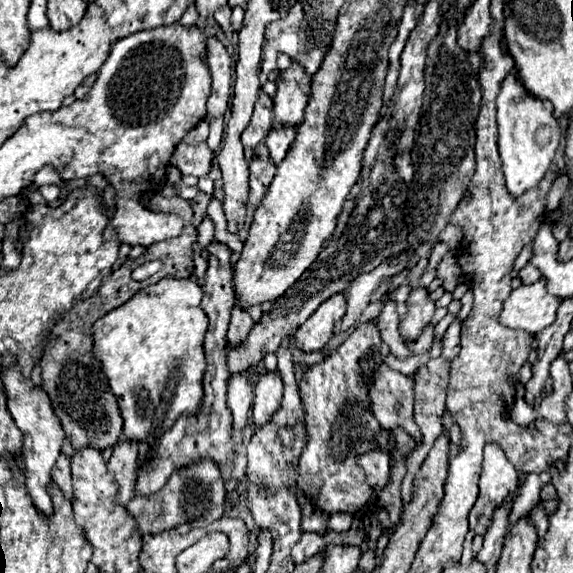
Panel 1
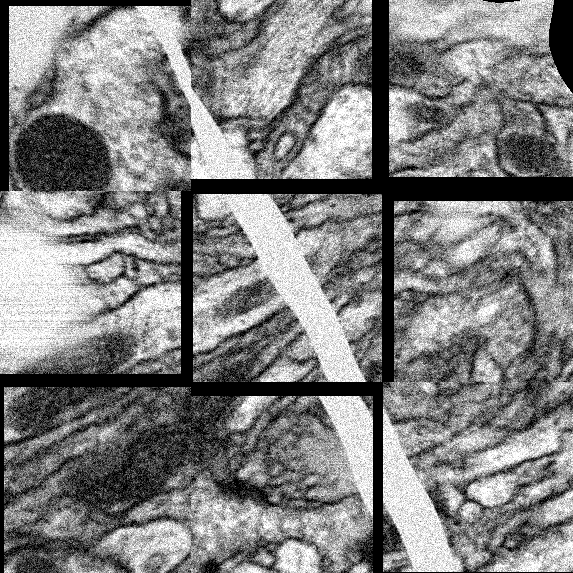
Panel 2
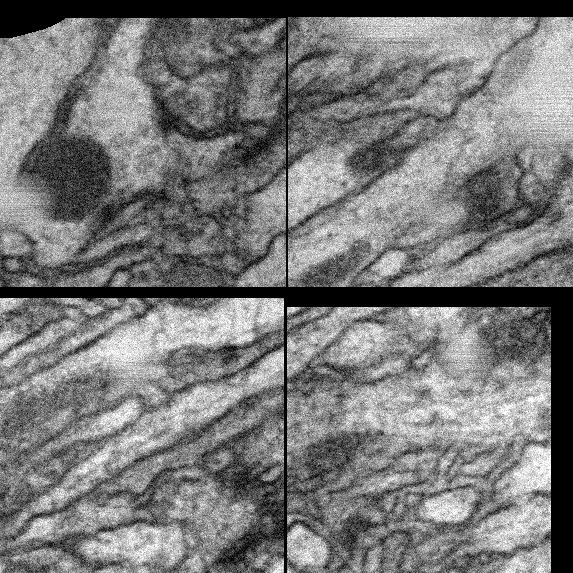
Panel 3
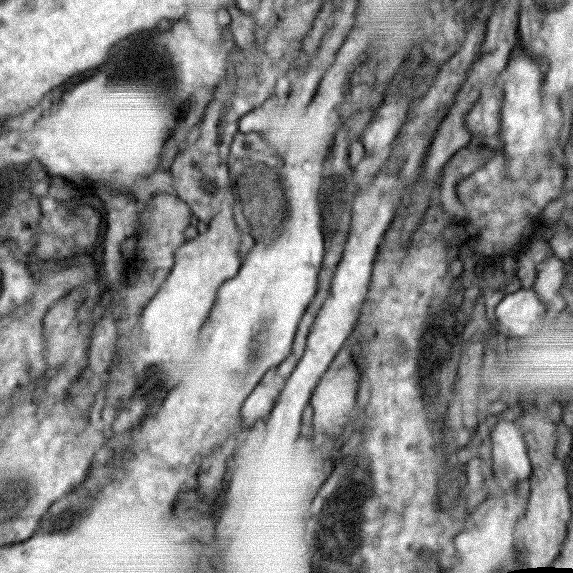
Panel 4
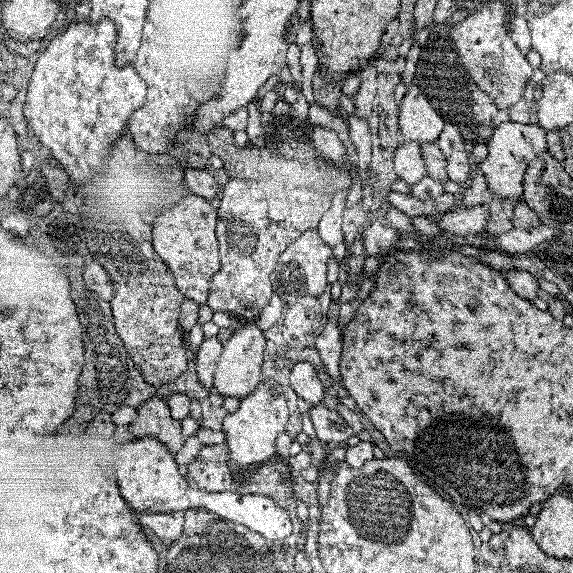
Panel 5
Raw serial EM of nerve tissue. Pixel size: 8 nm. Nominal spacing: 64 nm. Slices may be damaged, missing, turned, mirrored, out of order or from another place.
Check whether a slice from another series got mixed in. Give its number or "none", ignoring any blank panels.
5

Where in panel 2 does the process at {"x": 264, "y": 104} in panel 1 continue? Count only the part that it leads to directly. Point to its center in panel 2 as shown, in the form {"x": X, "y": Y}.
{"x": 101, "y": 272}

